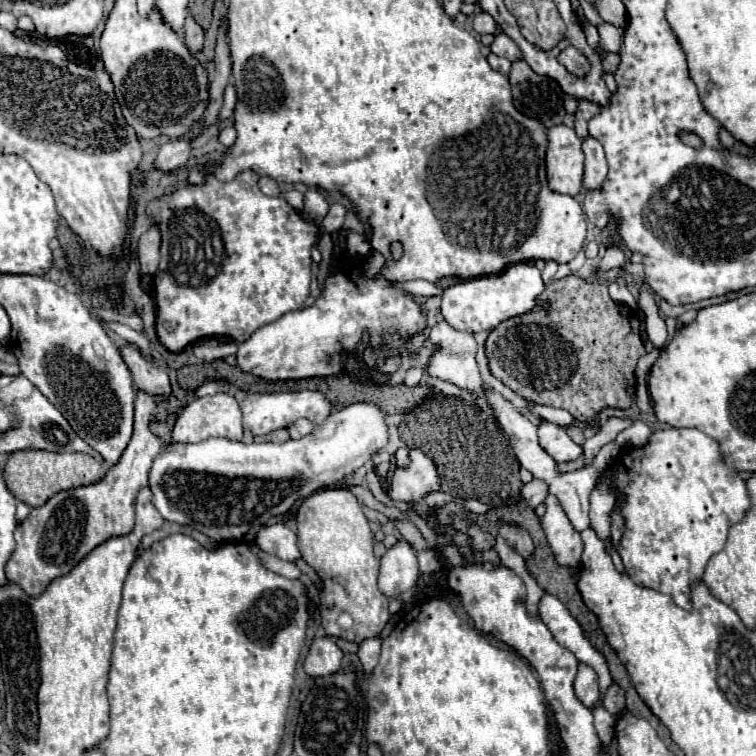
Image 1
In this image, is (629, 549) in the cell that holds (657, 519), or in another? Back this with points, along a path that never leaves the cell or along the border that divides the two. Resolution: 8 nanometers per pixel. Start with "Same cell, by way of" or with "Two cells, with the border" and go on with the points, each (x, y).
Same cell, by way of (641, 531)

